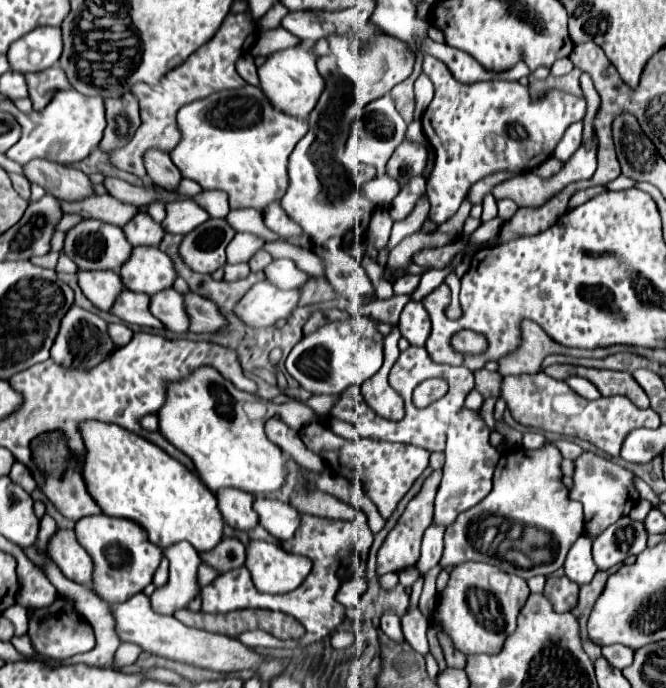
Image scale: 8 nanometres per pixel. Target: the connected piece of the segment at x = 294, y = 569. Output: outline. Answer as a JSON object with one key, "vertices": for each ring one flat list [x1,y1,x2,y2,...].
{"vertices":[[251,540,247,546,247,570,259,592,283,594,295,590,311,572,311,560,285,552,273,542]]}

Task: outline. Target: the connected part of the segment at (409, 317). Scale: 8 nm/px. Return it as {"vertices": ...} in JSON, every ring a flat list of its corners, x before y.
{"vertices":[[409,302,407,314,401,314,399,318,399,330,409,340,411,346,425,346,425,340,429,338,429,314,423,308,421,302]]}

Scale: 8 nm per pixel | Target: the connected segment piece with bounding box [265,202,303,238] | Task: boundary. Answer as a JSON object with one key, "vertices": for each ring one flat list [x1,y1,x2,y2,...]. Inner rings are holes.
{"vertices":[[279,202,267,206,267,210,265,210,265,226,271,228,273,232,277,232,279,236,285,236,285,238,303,236,303,230,295,222,291,222,287,218,287,214,281,210]]}

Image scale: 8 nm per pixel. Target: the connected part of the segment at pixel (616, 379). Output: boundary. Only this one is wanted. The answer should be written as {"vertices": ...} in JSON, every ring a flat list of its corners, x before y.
{"vertices":[[577,366,575,374,581,378,587,378,591,384,595,384,597,390,601,392,601,396,624,395,638,408,650,407,647,394,628,372]]}

